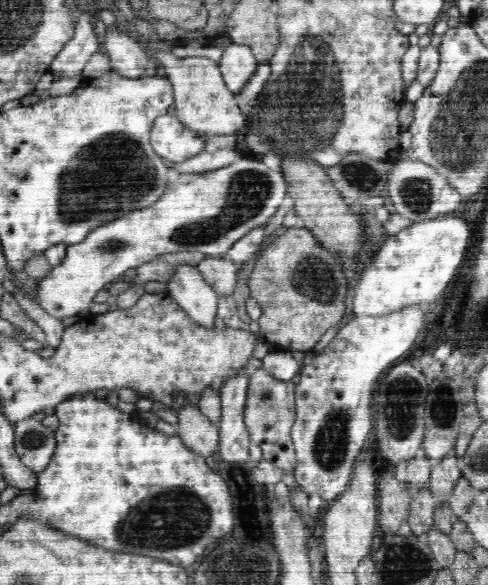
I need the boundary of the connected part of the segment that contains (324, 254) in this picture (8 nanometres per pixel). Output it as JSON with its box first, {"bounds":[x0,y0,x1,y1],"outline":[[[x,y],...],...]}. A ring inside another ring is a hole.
{"bounds":[247,227,347,353],"outline":[[[305,227],[299,228],[286,228],[283,235],[275,238],[267,247],[264,252],[261,253],[260,257],[257,259],[251,274],[247,279],[247,287],[250,289],[250,297],[256,299],[257,303],[262,309],[261,318],[258,320],[260,325],[259,339],[263,340],[265,343],[276,344],[281,347],[281,351],[302,351],[310,353],[311,349],[321,341],[321,337],[327,329],[335,327],[338,325],[339,321],[345,314],[345,296],[347,295],[347,278],[343,275],[343,268],[337,259],[333,259],[333,255],[329,255],[329,251],[321,251],[321,245],[318,245],[317,241],[314,241],[313,235],[310,231],[305,229]]]}

